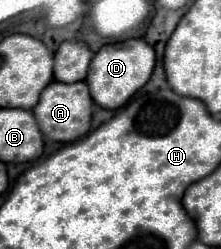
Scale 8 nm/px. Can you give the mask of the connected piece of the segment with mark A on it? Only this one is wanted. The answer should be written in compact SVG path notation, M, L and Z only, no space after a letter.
M51 82L39 98L39 104L33 108L33 114L37 118L37 124L43 132L43 136L55 140L55 142L75 142L83 138L91 128L91 114L93 114L93 100L87 92L85 82L75 84L63 84L63 82Z

